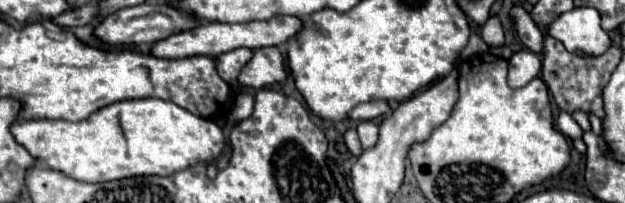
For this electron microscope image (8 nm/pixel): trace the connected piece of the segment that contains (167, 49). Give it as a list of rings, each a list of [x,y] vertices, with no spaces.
[[[273,16],[269,20],[263,22],[247,22],[247,24],[223,24],[223,22],[207,22],[201,24],[189,32],[181,32],[181,34],[173,34],[165,40],[159,40],[151,52],[157,58],[167,58],[167,60],[177,60],[177,58],[189,58],[189,56],[211,56],[217,58],[225,52],[237,50],[237,48],[249,48],[249,50],[257,50],[257,48],[265,48],[265,46],[277,46],[287,42],[289,38],[293,38],[299,30],[301,30],[303,22],[297,16]]]

